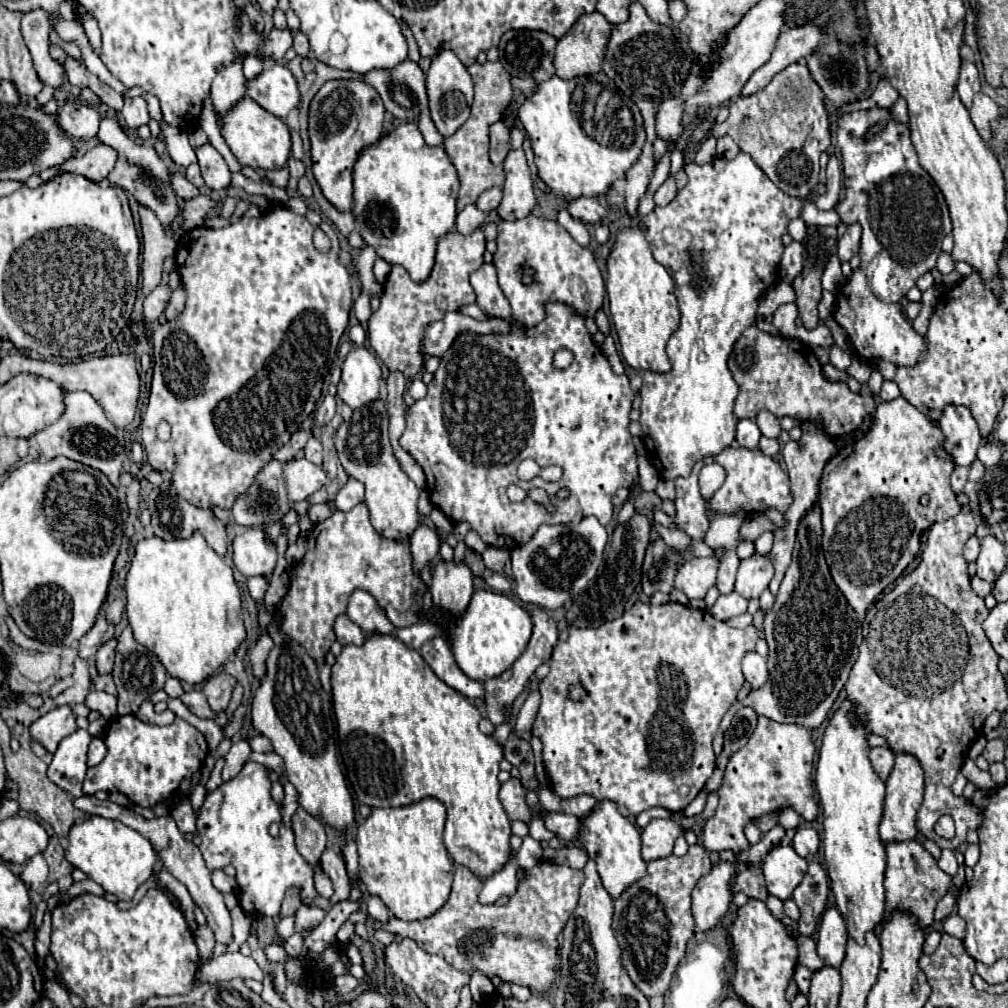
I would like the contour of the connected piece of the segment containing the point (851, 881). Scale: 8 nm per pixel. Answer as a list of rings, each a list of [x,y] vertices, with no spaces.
[[[844,701],[834,717],[828,721],[824,731],[820,759],[816,765],[814,785],[818,789],[818,797],[824,811],[824,857],[830,875],[830,885],[836,897],[836,907],[842,913],[848,933],[856,943],[864,943],[864,935],[874,931],[878,923],[884,919],[884,905],[886,905],[886,889],[884,889],[884,871],[886,871],[886,851],[878,837],[878,825],[882,821],[884,811],[884,781],[878,779],[870,761],[868,761],[868,747],[866,747],[866,729],[854,729],[848,721],[850,715],[850,701]]]

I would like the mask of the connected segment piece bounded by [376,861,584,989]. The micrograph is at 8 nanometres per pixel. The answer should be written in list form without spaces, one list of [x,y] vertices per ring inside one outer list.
[[[540,861],[536,867],[528,869],[528,877],[518,885],[518,891],[512,895],[508,905],[484,907],[478,903],[482,881],[466,867],[456,865],[450,899],[440,911],[422,921],[400,921],[390,917],[386,925],[376,923],[376,929],[410,937],[424,951],[444,957],[450,965],[466,973],[478,969],[488,977],[498,975],[504,981],[530,989],[548,989],[560,965],[556,937],[578,903],[582,883],[582,871]]]

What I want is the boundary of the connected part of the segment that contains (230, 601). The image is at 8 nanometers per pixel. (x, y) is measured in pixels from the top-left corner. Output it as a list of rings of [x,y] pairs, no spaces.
[[[194,533],[190,539],[164,541],[148,537],[138,541],[136,555],[132,559],[126,577],[126,615],[134,631],[134,639],[148,651],[158,655],[170,677],[176,677],[188,685],[204,683],[210,675],[216,675],[228,657],[246,639],[240,607],[240,589],[232,577],[232,569],[224,563],[212,547],[206,545],[204,537]]]

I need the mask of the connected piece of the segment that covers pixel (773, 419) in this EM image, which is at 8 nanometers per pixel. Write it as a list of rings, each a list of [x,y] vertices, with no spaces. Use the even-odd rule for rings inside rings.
[[[760,411],[758,417],[756,417],[756,423],[758,423],[758,427],[760,427],[760,431],[762,431],[764,437],[778,439],[782,427],[780,427],[780,421],[778,421],[776,415],[772,415],[770,411]]]

